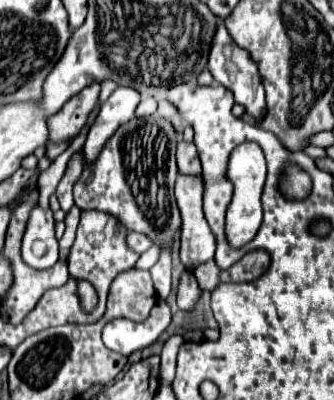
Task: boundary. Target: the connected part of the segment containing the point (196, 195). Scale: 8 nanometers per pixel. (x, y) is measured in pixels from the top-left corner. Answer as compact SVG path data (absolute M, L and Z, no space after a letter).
M178 176L176 200L182 214L182 248L180 260L188 270L194 270L214 258L216 240L202 212L204 184L200 176Z

